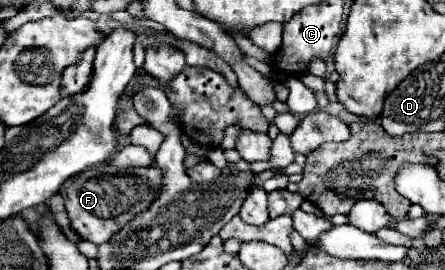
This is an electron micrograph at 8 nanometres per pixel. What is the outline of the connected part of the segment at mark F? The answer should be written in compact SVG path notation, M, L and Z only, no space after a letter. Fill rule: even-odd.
M96 167L88 169L70 179L66 191L66 211L72 229L86 241L96 245L108 243L134 215L148 209L150 203L160 195L164 175L158 167L136 167L136 169L112 169Z

